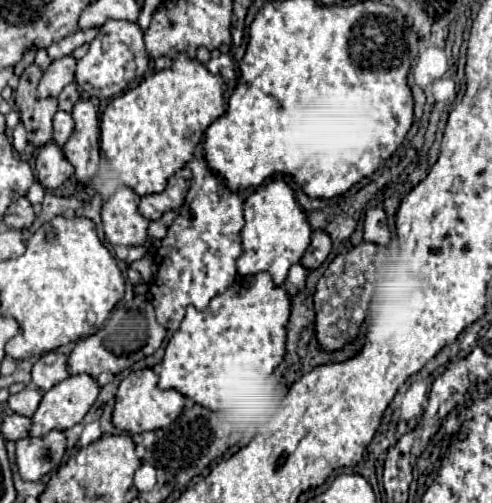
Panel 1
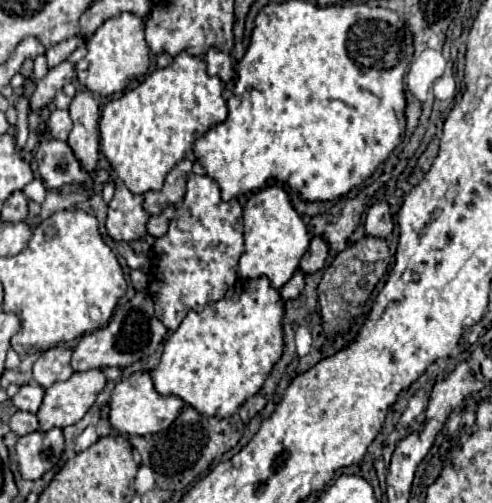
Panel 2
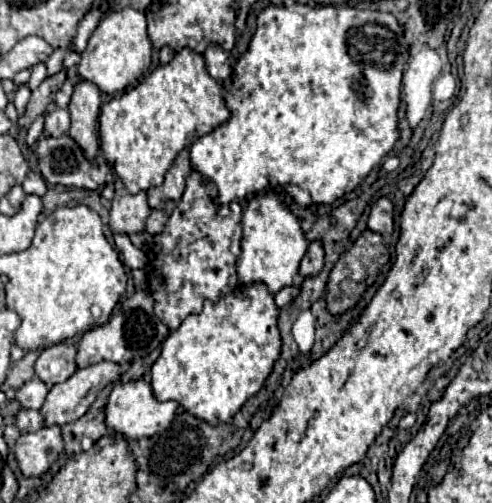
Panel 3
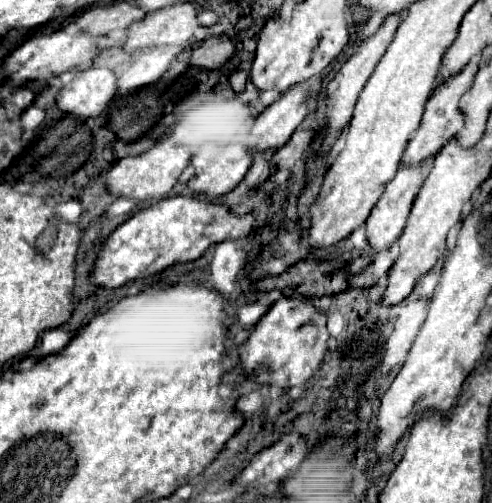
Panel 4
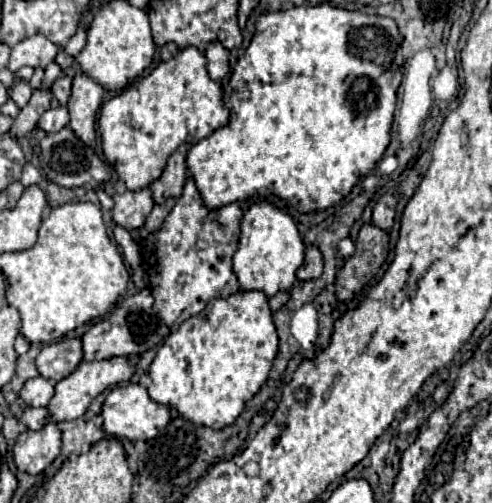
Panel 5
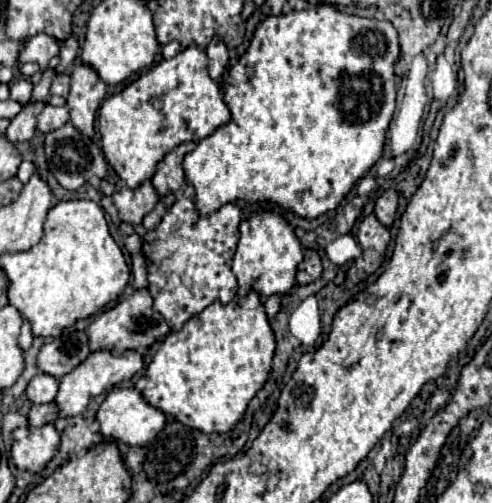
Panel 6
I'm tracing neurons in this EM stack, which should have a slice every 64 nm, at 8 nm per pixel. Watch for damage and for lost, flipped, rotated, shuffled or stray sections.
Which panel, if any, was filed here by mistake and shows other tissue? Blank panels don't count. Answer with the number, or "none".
4

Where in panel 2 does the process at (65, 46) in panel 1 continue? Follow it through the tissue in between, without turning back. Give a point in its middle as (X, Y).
(59, 53)

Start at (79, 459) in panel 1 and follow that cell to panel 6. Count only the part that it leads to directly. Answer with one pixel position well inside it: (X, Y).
(87, 497)

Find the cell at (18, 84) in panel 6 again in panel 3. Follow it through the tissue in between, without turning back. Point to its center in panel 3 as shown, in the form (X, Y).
(21, 100)

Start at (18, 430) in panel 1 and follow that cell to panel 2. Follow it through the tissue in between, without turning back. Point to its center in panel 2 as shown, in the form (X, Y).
(23, 423)

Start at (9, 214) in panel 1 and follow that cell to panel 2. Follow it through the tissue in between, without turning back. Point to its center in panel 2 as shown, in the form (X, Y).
(16, 209)

